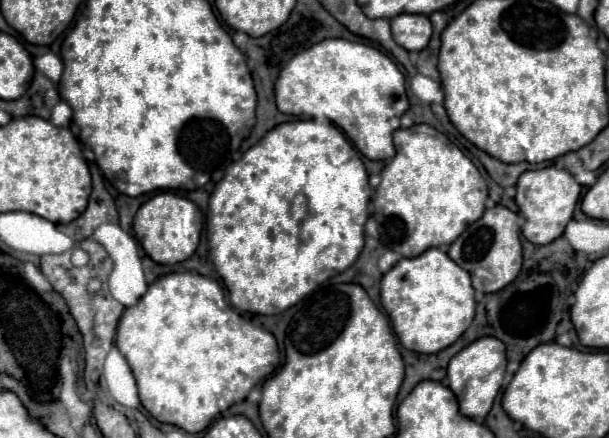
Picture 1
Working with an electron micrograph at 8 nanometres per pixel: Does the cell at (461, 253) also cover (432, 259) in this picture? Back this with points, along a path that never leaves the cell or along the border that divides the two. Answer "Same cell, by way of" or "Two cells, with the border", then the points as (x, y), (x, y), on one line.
Two cells, with the border (446, 250), (448, 256), (460, 268), (464, 268), (466, 272), (469, 272), (472, 286), (477, 293)

